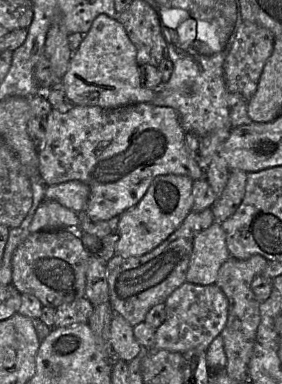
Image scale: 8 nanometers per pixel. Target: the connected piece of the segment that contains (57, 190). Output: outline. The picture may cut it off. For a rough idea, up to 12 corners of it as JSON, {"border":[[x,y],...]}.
{"border":[[80,181],[46,186],[44,199],[84,213],[90,194]]}

